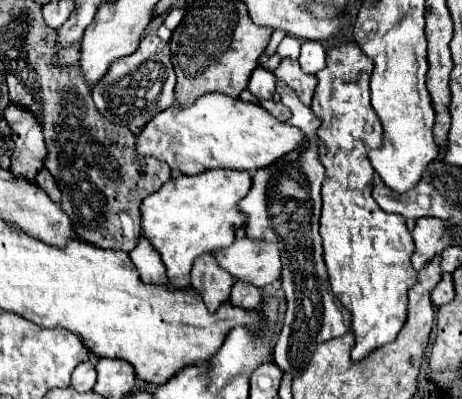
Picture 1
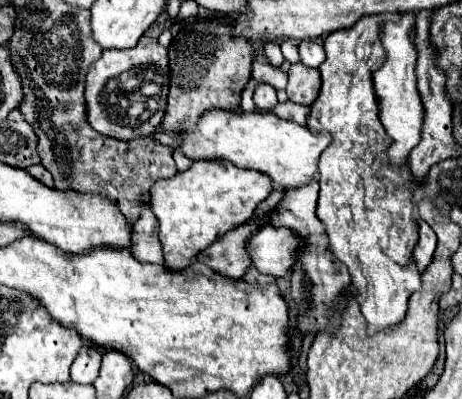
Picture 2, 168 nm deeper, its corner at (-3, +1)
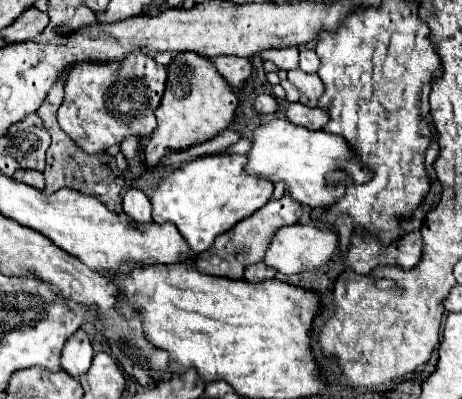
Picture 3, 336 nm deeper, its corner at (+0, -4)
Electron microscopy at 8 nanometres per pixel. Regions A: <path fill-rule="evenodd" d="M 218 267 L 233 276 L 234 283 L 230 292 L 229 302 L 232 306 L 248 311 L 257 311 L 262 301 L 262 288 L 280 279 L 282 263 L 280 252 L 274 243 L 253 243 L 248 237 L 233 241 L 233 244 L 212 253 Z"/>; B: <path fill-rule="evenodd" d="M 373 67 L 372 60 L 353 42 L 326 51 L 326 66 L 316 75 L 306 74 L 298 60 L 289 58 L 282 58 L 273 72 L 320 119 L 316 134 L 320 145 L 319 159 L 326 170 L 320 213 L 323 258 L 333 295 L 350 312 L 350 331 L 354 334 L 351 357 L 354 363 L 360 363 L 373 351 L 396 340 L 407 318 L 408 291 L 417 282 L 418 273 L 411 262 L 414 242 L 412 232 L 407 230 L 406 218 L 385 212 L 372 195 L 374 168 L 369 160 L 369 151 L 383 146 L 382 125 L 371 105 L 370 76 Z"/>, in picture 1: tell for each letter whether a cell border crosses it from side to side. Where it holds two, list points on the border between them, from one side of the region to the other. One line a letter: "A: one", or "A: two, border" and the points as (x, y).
A: two, border (234, 281), (244, 281), (260, 289)
B: two, border (316, 75), (317, 83), (311, 98), (311, 106)

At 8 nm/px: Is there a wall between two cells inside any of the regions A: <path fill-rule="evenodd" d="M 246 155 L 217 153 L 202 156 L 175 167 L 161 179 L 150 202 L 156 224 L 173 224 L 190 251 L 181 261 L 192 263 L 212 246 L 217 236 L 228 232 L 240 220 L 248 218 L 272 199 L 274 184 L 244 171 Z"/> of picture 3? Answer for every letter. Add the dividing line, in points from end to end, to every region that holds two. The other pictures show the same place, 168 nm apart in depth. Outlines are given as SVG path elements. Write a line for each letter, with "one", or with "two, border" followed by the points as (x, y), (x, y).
A: one

